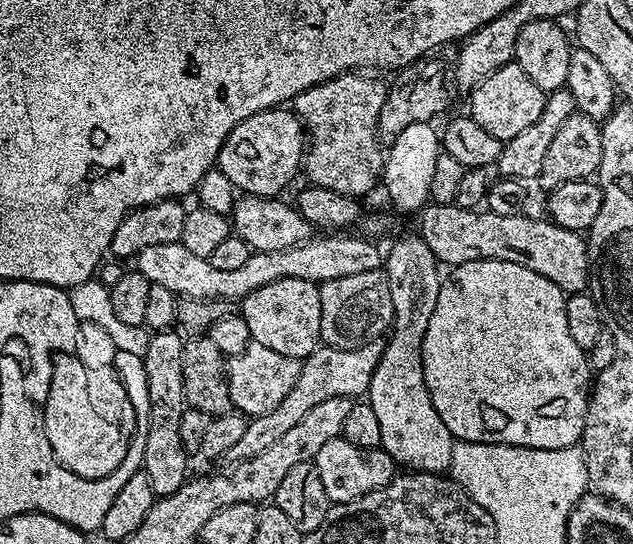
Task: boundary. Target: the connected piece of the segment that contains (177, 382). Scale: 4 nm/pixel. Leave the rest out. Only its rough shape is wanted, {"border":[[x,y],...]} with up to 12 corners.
{"border":[[162,328],[140,358],[150,411],[142,466],[155,495],[188,481],[183,335]]}

